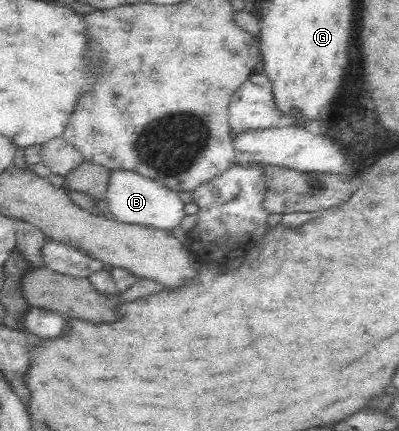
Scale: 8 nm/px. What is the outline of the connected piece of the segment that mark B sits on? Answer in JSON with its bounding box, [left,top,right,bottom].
[106,170,185,234]

